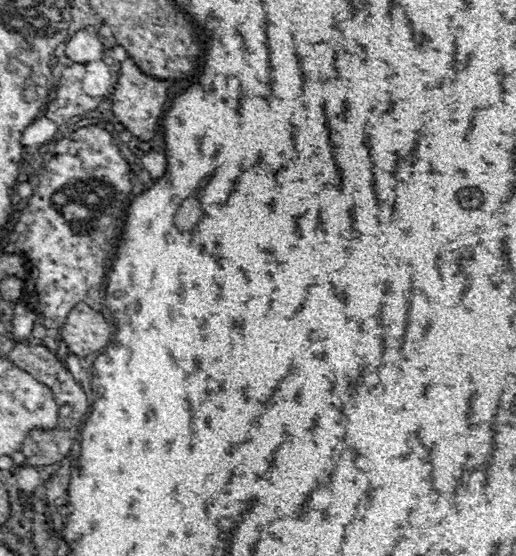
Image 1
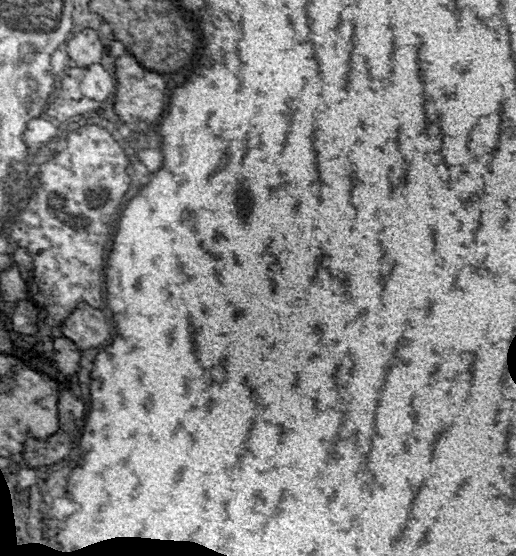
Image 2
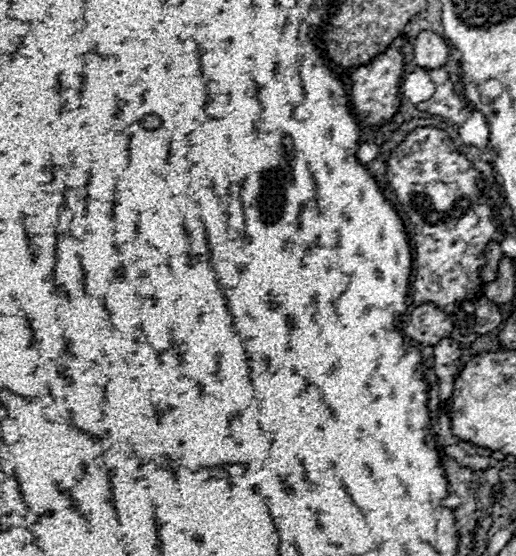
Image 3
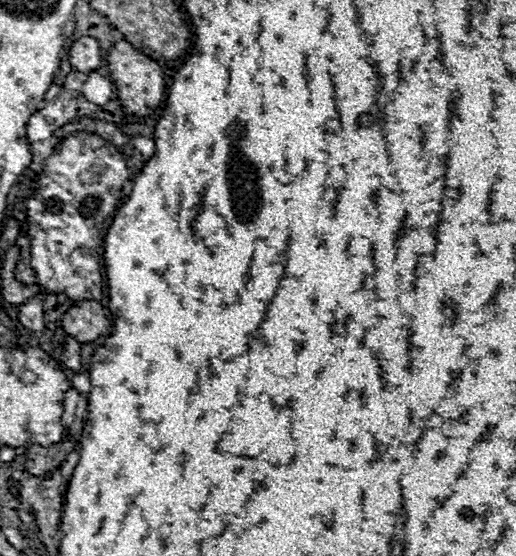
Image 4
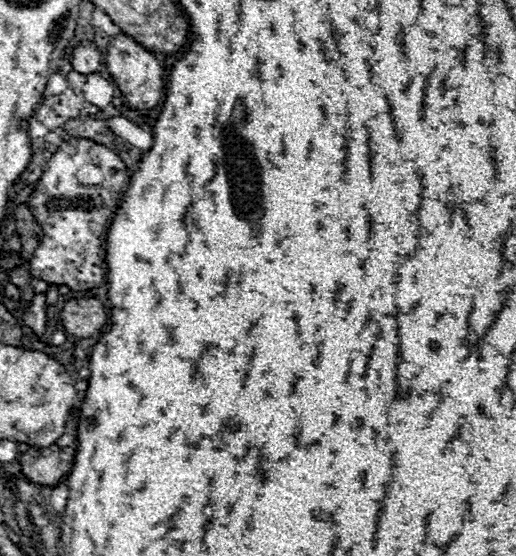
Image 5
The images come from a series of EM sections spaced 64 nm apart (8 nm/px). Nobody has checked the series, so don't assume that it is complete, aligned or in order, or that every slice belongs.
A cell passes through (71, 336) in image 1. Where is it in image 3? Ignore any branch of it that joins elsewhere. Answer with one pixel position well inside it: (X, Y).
(428, 325)

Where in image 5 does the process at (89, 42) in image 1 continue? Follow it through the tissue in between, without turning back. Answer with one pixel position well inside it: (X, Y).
(87, 60)

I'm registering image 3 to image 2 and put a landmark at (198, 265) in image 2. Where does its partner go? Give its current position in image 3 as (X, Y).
(317, 265)

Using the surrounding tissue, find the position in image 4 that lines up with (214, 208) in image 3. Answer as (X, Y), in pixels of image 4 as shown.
(301, 208)

